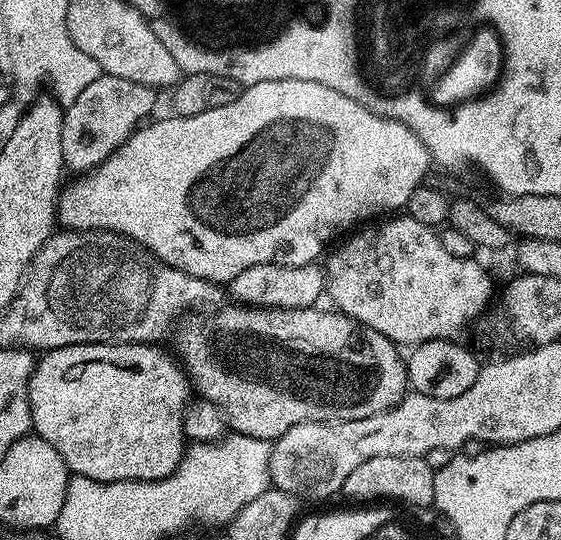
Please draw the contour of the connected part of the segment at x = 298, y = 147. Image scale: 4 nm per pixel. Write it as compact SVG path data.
M265 80L261 84L246 87L239 93L237 100L233 100L233 104L225 104L225 108L213 108L209 112L201 112L201 116L188 118L166 117L160 122L148 121L140 125L129 136L129 140L125 140L120 150L115 150L98 166L76 177L79 178L76 182L68 181L59 195L57 222L60 227L69 230L111 230L115 234L124 234L153 252L153 256L157 256L165 264L216 284L230 284L233 276L241 276L241 272L245 272L245 268L253 268L253 264L312 265L316 261L315 257L319 253L322 255L340 236L354 231L368 220L402 211L409 196L413 196L417 187L424 185L426 178L423 177L426 176L427 169L432 169L433 166L431 154L425 144L405 124L369 112L369 108L361 108L357 100L341 96L341 92L333 92L333 88L325 88L325 84L317 84L315 80Z

